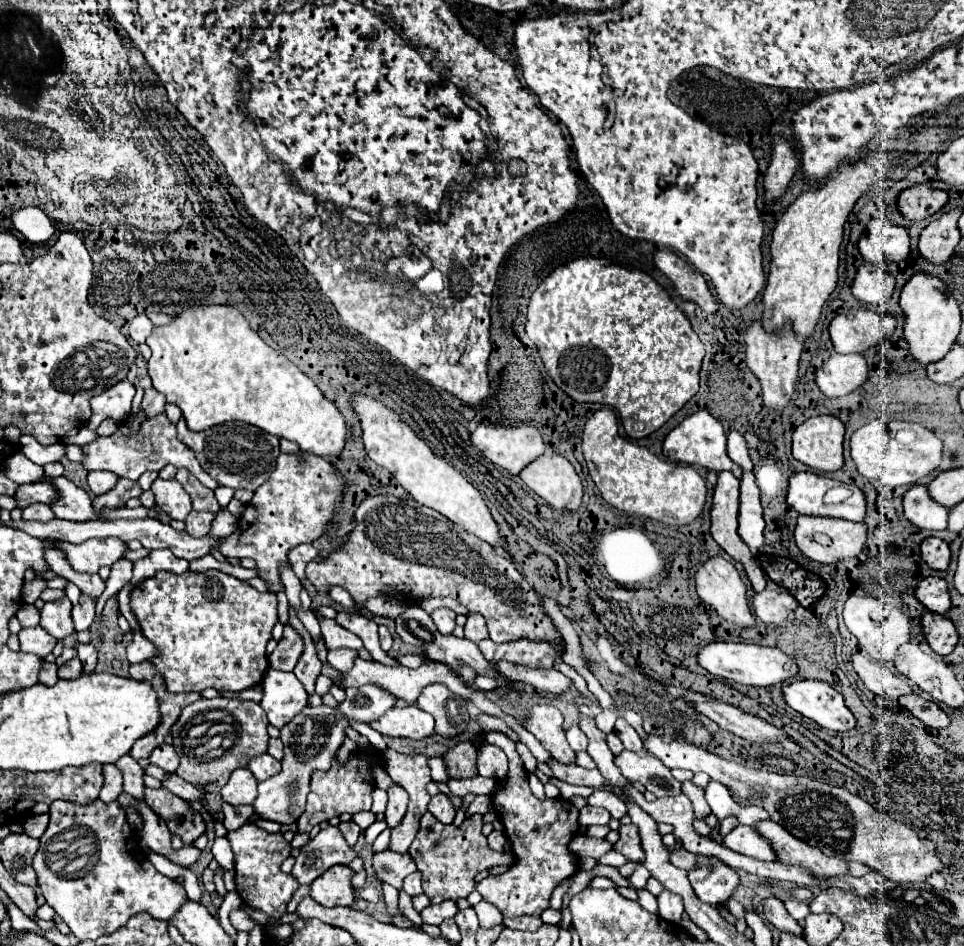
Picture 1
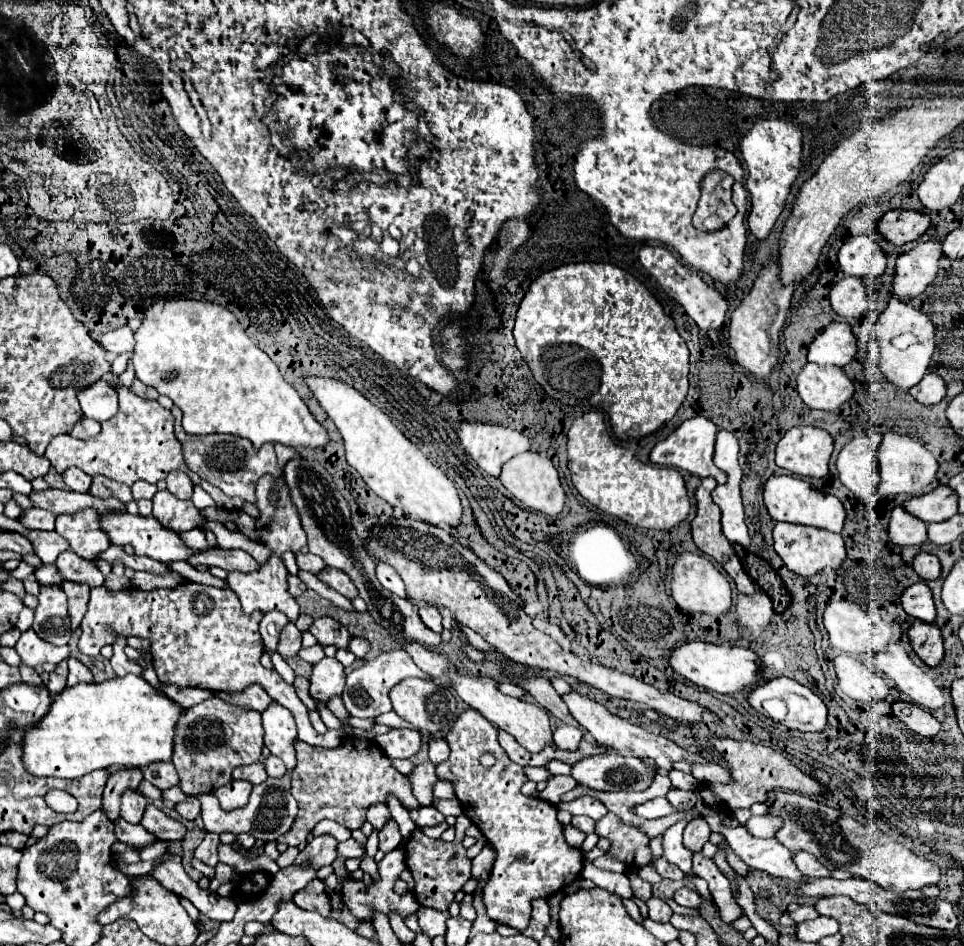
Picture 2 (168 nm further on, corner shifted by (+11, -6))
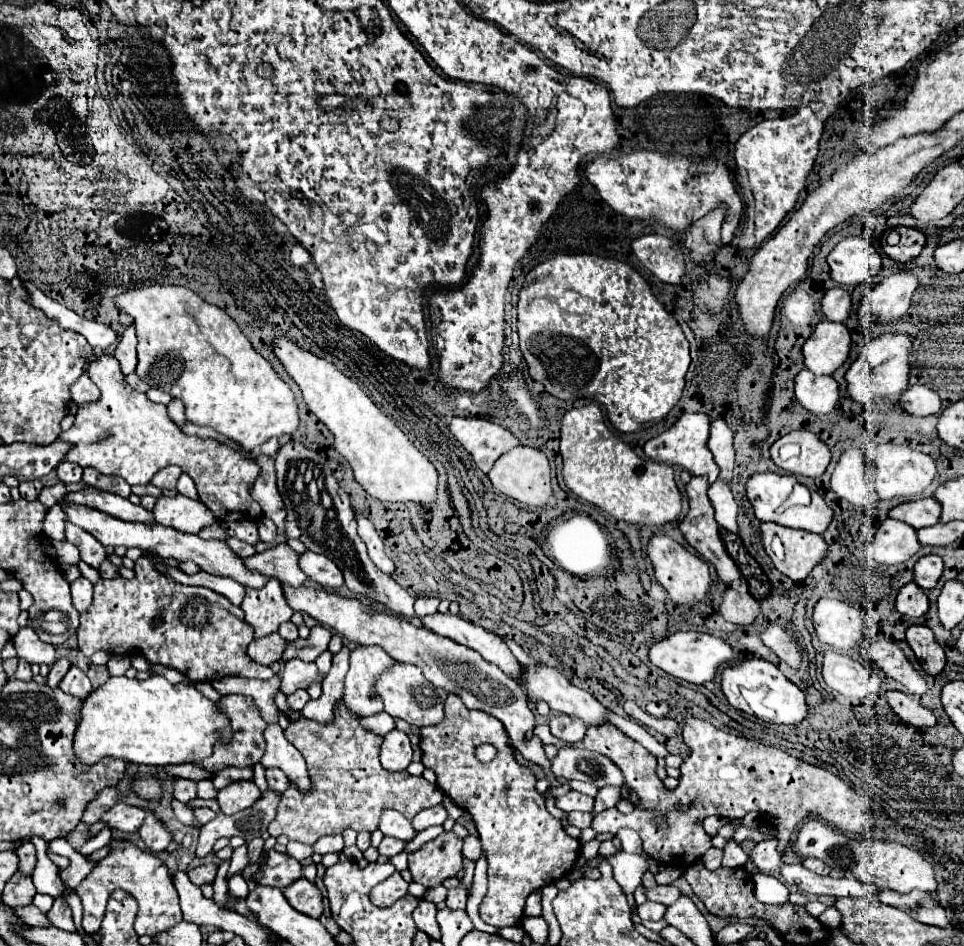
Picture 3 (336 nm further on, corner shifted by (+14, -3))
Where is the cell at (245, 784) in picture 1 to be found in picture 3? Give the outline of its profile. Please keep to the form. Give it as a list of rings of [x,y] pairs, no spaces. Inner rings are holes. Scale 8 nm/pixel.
[[[234,781],[228,787],[218,791],[220,811],[226,815],[234,815],[242,809],[248,809],[260,795],[260,789],[254,781]]]

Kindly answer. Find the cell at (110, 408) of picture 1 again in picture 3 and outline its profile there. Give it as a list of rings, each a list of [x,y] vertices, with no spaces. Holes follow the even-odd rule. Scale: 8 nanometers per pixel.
[[[86,373],[70,387],[70,393],[72,393],[72,399],[76,405],[98,401],[98,395],[100,395],[98,387],[90,381],[90,377],[86,377]]]

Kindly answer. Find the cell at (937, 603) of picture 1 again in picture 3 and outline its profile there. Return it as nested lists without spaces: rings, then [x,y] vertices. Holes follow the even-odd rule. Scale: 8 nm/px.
[[[914,581],[904,585],[896,597],[896,609],[908,617],[922,617],[928,611],[928,597]]]

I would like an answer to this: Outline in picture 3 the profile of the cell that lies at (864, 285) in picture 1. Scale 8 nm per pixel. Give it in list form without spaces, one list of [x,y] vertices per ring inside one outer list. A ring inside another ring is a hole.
[[[832,287],[820,301],[820,309],[828,321],[844,323],[852,309],[852,297],[844,287]]]

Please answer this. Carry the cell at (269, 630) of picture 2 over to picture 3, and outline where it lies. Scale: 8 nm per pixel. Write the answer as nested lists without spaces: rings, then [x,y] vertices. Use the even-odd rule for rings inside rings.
[[[270,633],[270,637],[254,639],[248,647],[248,655],[254,661],[260,661],[264,665],[270,665],[272,661],[278,661],[280,655],[286,651],[288,641],[284,641],[278,633]]]

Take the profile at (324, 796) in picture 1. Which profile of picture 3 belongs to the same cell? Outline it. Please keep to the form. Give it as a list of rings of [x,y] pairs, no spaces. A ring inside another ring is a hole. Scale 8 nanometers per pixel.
[[[340,705],[334,713],[334,721],[328,725],[310,719],[292,721],[284,737],[302,751],[314,789],[310,789],[310,793],[298,793],[298,789],[290,785],[286,793],[282,793],[276,821],[268,825],[272,837],[286,835],[288,839],[312,845],[318,837],[342,833],[346,827],[354,831],[374,831],[382,809],[396,809],[406,819],[412,819],[418,811],[434,807],[444,799],[438,785],[428,783],[424,777],[386,773],[378,759],[382,737],[366,731],[344,705]]]

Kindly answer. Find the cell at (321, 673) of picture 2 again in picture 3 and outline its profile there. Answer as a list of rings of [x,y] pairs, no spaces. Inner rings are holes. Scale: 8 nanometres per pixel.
[[[290,659],[284,669],[280,691],[284,695],[290,695],[296,689],[308,689],[316,681],[322,681],[322,673],[318,671],[316,663],[306,663],[302,659]]]

